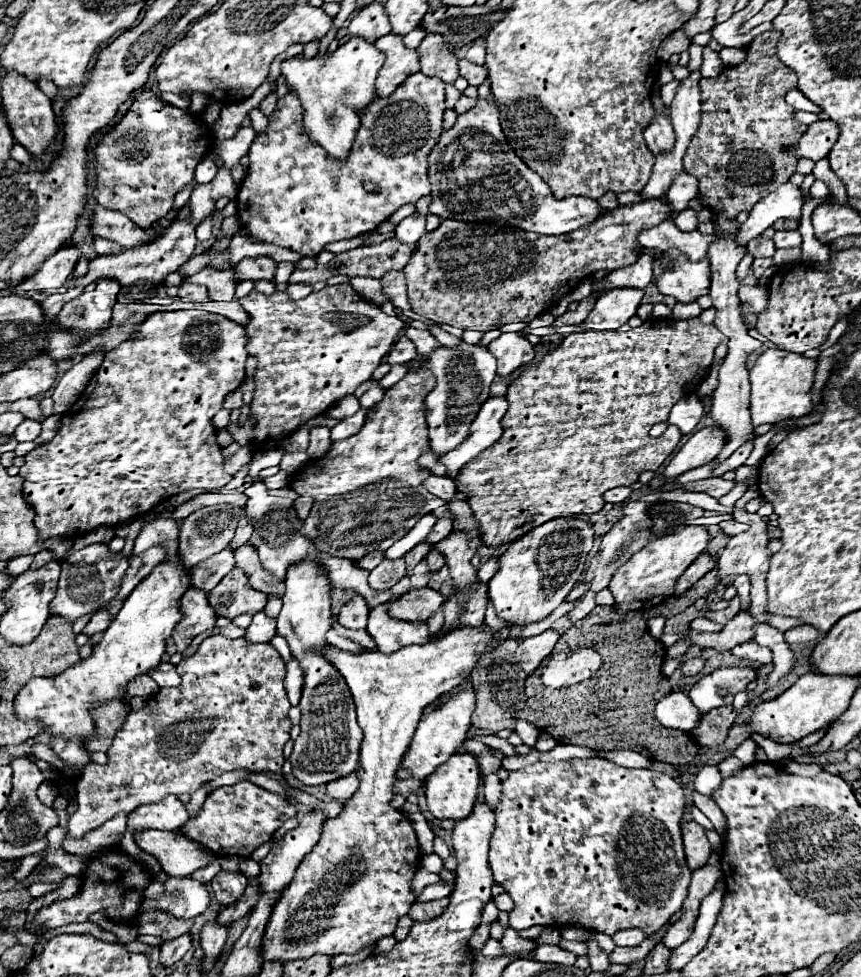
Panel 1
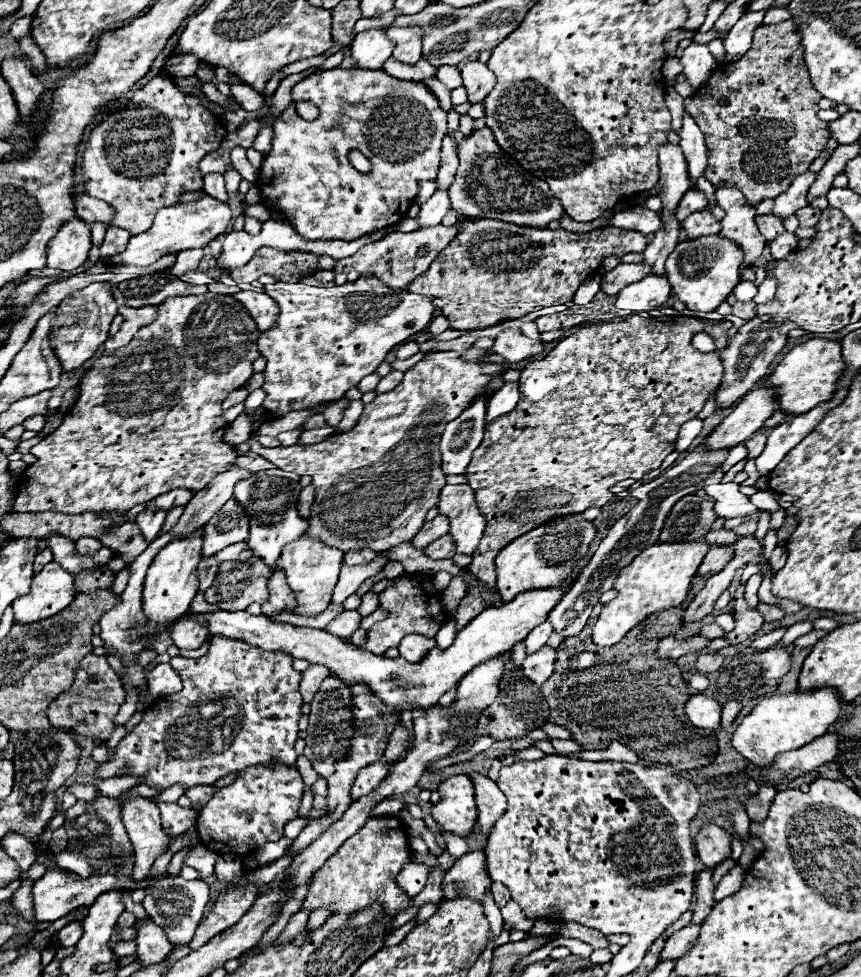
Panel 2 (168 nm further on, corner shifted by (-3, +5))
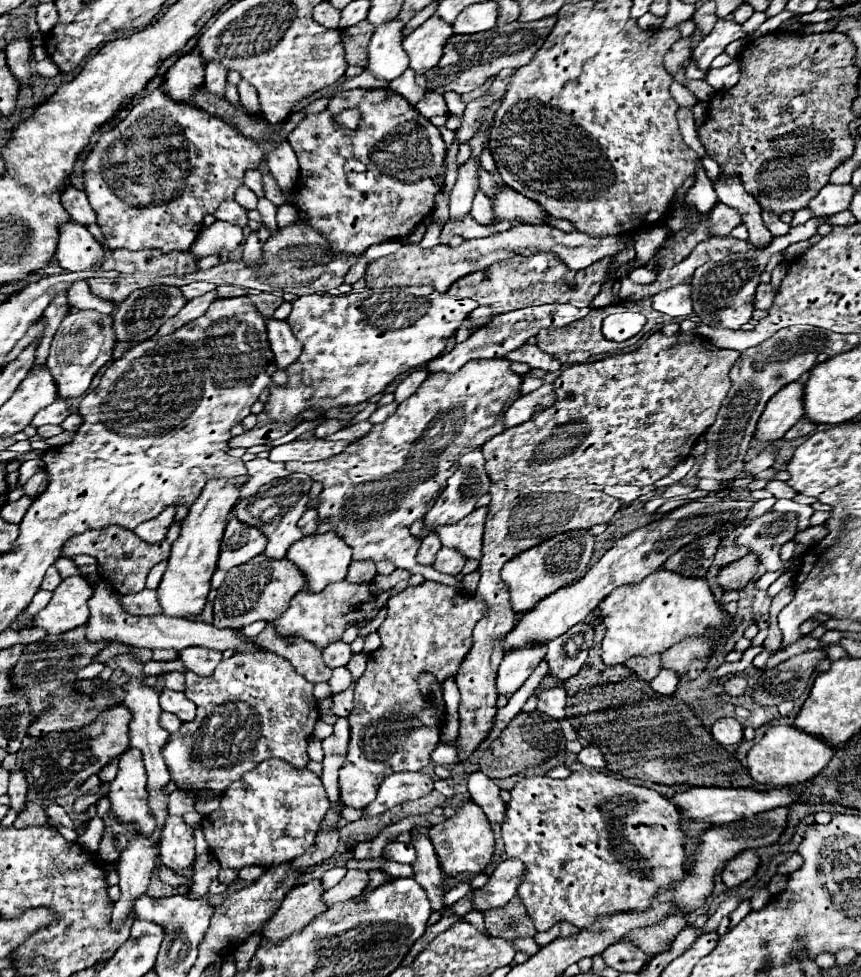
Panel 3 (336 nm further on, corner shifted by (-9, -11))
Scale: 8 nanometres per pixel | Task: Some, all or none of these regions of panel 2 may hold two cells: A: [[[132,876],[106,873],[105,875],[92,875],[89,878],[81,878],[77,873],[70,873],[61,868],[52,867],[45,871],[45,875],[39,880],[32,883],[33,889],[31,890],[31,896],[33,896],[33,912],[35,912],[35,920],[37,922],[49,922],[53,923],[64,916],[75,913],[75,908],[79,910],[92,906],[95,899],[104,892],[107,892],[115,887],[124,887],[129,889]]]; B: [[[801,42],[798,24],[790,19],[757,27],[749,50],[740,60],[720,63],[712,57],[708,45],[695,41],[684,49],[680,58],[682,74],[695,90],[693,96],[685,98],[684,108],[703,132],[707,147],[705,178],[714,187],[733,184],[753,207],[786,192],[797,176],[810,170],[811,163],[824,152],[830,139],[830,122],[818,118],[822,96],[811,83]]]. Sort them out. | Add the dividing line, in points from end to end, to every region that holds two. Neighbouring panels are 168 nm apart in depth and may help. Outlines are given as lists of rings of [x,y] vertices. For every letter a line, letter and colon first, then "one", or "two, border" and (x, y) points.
A: one
B: two, border (719, 62), (705, 80), (705, 83), (695, 91)

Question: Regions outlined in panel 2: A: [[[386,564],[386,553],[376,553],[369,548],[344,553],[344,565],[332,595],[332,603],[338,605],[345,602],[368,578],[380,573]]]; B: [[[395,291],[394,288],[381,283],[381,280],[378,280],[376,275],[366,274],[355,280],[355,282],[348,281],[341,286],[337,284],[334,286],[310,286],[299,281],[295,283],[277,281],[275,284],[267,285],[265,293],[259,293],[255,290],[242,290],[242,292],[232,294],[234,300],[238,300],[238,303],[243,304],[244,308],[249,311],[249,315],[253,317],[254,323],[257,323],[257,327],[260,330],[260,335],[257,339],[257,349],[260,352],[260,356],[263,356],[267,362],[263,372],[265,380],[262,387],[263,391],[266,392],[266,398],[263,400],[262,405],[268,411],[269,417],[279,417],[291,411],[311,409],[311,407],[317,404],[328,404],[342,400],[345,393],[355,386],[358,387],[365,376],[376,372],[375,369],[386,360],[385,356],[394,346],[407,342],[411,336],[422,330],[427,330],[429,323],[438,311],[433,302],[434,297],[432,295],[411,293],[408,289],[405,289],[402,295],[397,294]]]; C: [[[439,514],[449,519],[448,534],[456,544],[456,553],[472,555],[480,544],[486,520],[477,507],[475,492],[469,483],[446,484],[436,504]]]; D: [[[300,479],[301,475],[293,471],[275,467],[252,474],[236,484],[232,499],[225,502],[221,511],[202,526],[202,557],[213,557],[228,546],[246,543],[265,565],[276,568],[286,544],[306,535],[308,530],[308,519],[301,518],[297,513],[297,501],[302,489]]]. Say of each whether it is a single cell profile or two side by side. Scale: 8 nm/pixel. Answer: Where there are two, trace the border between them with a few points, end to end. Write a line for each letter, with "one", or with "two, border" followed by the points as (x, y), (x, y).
A: two, border (378, 553), (368, 563), (344, 564)
B: two, border (265, 293), (276, 302), (279, 312), (276, 323), (260, 333)
C: one
D: two, border (232, 499), (240, 505), (248, 518), (249, 530), (246, 542)

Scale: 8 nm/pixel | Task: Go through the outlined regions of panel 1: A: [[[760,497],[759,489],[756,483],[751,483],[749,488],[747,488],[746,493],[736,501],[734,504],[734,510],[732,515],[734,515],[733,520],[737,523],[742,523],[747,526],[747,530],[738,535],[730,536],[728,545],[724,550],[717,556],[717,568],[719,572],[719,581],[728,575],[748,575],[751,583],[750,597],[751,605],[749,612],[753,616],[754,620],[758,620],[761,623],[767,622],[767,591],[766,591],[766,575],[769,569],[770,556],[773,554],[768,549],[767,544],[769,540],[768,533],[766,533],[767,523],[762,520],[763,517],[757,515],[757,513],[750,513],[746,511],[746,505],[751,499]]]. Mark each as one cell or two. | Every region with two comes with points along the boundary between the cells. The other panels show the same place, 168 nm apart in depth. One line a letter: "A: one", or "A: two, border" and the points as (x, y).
A: one

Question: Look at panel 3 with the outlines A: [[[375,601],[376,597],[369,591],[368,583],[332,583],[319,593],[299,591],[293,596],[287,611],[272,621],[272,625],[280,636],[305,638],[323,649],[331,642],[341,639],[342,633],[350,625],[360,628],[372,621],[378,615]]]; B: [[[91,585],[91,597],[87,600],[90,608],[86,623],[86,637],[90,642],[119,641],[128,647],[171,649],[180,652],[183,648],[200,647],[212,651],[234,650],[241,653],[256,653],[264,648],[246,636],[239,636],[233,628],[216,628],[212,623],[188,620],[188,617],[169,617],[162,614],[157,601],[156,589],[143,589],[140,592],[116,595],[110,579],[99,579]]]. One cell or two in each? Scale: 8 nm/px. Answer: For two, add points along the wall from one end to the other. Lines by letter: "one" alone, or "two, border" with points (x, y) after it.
A: one
B: two, border (117, 596), (119, 605), (133, 615), (150, 616), (161, 613)

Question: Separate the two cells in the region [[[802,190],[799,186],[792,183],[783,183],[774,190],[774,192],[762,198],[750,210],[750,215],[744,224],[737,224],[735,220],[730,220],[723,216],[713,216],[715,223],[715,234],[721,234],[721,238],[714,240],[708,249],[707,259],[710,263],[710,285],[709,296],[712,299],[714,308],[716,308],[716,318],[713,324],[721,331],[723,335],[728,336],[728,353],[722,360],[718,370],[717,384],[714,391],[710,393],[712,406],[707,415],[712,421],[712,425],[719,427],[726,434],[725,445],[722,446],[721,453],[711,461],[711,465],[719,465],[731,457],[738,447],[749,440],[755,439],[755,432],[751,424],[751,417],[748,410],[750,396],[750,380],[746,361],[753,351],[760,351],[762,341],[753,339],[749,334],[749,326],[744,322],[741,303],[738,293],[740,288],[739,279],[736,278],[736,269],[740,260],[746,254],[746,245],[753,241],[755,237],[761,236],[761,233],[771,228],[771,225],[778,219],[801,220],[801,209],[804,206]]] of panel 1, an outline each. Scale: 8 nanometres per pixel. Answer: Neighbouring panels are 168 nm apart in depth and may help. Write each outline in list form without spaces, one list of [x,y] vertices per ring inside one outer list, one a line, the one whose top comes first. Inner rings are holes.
[[[783,183],[774,192],[762,198],[750,210],[744,224],[739,225],[733,234],[733,241],[742,247],[748,245],[755,237],[771,228],[778,219],[801,220],[801,209],[804,206],[802,190],[792,183]]]
[[[715,215],[713,216],[713,223],[715,223],[715,234],[721,234],[722,236],[718,240],[714,240],[707,253],[707,259],[710,263],[709,296],[714,304],[713,307],[716,308],[716,318],[713,324],[723,335],[728,336],[728,353],[723,358],[718,370],[716,388],[708,396],[712,406],[707,415],[711,419],[712,425],[719,427],[727,435],[721,453],[711,461],[711,465],[719,465],[719,463],[723,463],[728,457],[731,457],[743,443],[755,439],[755,432],[748,410],[751,385],[746,361],[748,361],[748,357],[753,351],[760,351],[763,343],[753,339],[749,334],[749,326],[743,320],[742,306],[738,297],[740,283],[739,279],[736,278],[736,269],[747,252],[746,247],[737,245],[733,241],[733,234],[739,228],[739,224],[727,217]]]

